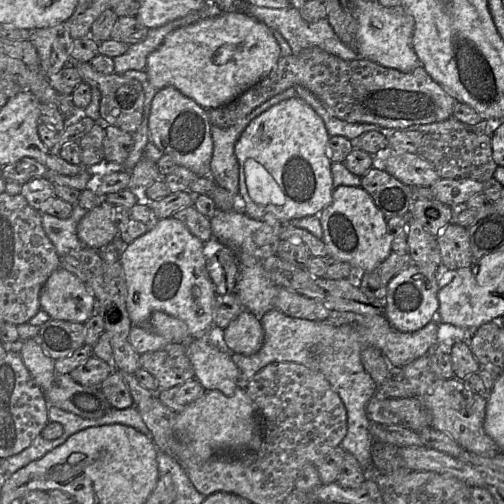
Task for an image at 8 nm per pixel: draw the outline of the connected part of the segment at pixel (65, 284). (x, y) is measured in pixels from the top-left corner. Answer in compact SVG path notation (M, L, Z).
M61 266L43 285L39 302L41 310L53 320L85 323L96 313L96 300L91 291L76 275Z

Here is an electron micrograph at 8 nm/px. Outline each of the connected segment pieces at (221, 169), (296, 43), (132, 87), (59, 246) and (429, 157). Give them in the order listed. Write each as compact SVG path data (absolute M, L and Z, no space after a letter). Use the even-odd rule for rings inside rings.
M293 87L274 96L271 100L255 108L235 125L221 128L216 125L211 127L213 153L210 162L211 175L214 182L234 195L239 193L239 164L235 155L235 143L243 130L258 115L271 106L288 98L298 97Z
M245 4L245 9L241 11L244 11L259 21L262 21L273 32L277 31L289 44L292 54L297 54L306 48L318 47L346 61L359 58L359 54L354 47L347 46L338 38L326 18L316 22L307 22L301 16L300 10L291 6L282 9L275 9Z
M75 62L72 65L78 70L83 82L100 91L101 123L116 126L131 134L135 133L143 118L144 92L141 83L134 78L118 75L115 72L102 74L96 71L90 63Z
M80 203L73 204L71 215L60 219L46 212L42 212L42 226L50 241L55 246L59 257L66 255L71 250L81 249L86 246L77 235L77 225L88 210Z
M472 129L449 132L424 133L417 152L427 160L443 179L472 179L485 182L494 177L498 165L493 159L492 141L489 131Z

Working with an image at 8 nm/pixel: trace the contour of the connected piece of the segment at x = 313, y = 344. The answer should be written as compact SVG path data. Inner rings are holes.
M273 308L261 318L264 331L262 347L252 355L233 353L232 360L247 384L252 377L270 363L290 361L320 371L341 398L347 414L347 432L340 445L345 452L356 457L364 478L375 480L376 470L371 462L373 438L369 428L371 421L366 414L366 405L376 394L376 384L366 372L361 361L361 351L373 346L379 348L390 367L391 375L402 372L402 367L418 357L428 354L438 344L439 323L430 321L413 332L402 332L394 328L384 314L360 315L355 320L340 326L325 321L291 317Z

